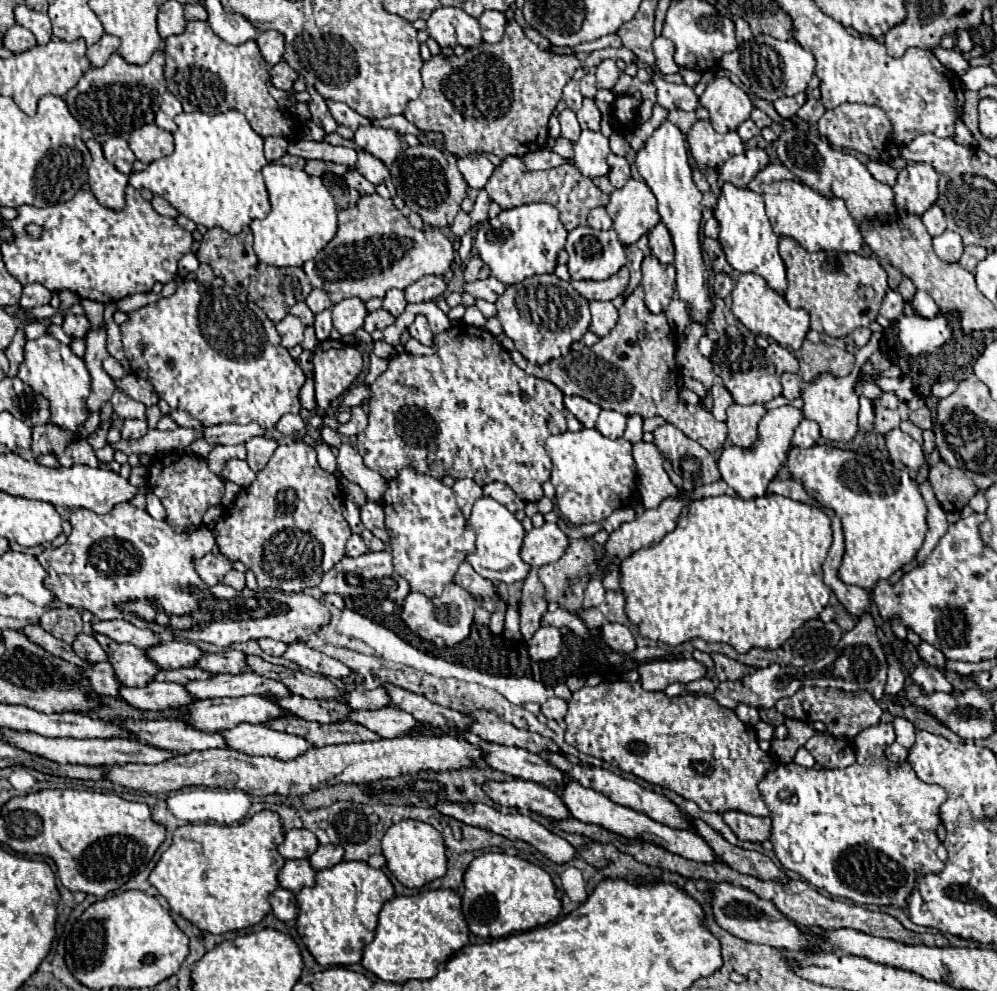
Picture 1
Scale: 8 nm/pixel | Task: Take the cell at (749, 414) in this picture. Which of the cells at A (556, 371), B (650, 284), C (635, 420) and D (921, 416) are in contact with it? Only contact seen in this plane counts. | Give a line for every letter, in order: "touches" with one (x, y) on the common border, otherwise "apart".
A: touches (727, 432)
B: apart
C: apart
D: apart

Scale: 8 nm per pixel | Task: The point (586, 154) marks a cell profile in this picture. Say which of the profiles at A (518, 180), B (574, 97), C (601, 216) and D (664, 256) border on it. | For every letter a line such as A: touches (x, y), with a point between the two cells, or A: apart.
A: touches (580, 171)
B: apart
C: apart
D: apart

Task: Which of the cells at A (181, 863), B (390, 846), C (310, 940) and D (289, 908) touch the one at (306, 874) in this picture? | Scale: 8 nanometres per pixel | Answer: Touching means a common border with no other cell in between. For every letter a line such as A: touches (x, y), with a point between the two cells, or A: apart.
A: touches (278, 874)
B: apart
C: touches (309, 886)
D: touches (287, 889)

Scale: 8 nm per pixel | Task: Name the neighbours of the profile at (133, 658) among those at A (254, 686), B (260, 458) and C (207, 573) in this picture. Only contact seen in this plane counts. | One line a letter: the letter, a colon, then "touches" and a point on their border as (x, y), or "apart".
A: apart
B: apart
C: apart

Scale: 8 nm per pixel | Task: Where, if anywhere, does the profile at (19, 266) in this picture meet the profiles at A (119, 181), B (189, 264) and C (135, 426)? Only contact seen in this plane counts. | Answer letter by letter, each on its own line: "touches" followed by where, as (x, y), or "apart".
A: touches (108, 207)
B: touches (180, 259)
C: apart

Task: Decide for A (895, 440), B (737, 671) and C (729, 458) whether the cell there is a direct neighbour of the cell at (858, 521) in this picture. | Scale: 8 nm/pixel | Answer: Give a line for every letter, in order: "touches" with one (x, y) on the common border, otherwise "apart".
A: touches (900, 467)
B: apart
C: touches (787, 453)

